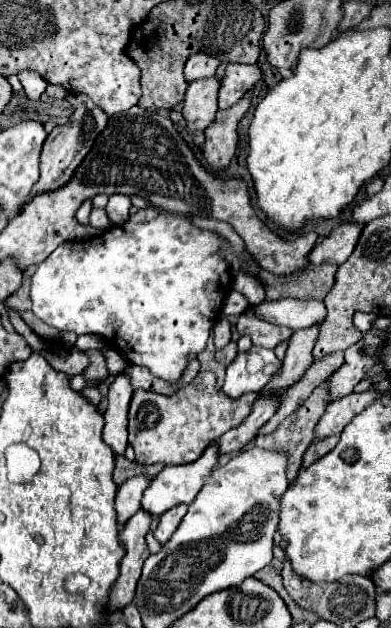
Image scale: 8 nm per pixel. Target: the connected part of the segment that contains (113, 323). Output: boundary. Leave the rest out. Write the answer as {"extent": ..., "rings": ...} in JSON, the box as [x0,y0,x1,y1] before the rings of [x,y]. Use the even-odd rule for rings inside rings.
{"extent":[30,212,232,382],"rings":[[[162,212],[158,218],[150,220],[150,222],[142,222],[142,224],[132,224],[132,222],[126,222],[122,226],[114,226],[110,228],[108,232],[100,234],[100,236],[94,236],[94,238],[88,238],[88,240],[78,240],[78,242],[64,242],[60,244],[40,266],[38,270],[34,272],[32,276],[32,286],[30,286],[30,298],[32,298],[32,312],[44,320],[46,324],[62,330],[62,332],[76,332],[76,334],[102,334],[110,340],[110,336],[122,352],[124,356],[132,362],[132,364],[140,364],[140,366],[148,366],[156,376],[168,380],[168,382],[176,382],[182,374],[182,370],[186,368],[188,364],[188,358],[194,358],[198,356],[204,348],[206,348],[206,342],[208,342],[208,336],[210,336],[210,330],[212,330],[212,324],[216,320],[216,316],[220,314],[222,310],[222,304],[224,304],[224,296],[228,296],[228,292],[232,290],[232,276],[230,276],[230,270],[228,270],[228,264],[224,262],[222,258],[222,248],[218,248],[218,240],[216,240],[216,232],[206,232],[206,230],[198,230],[194,228],[186,216],[178,216],[178,214],[166,214]]]}

